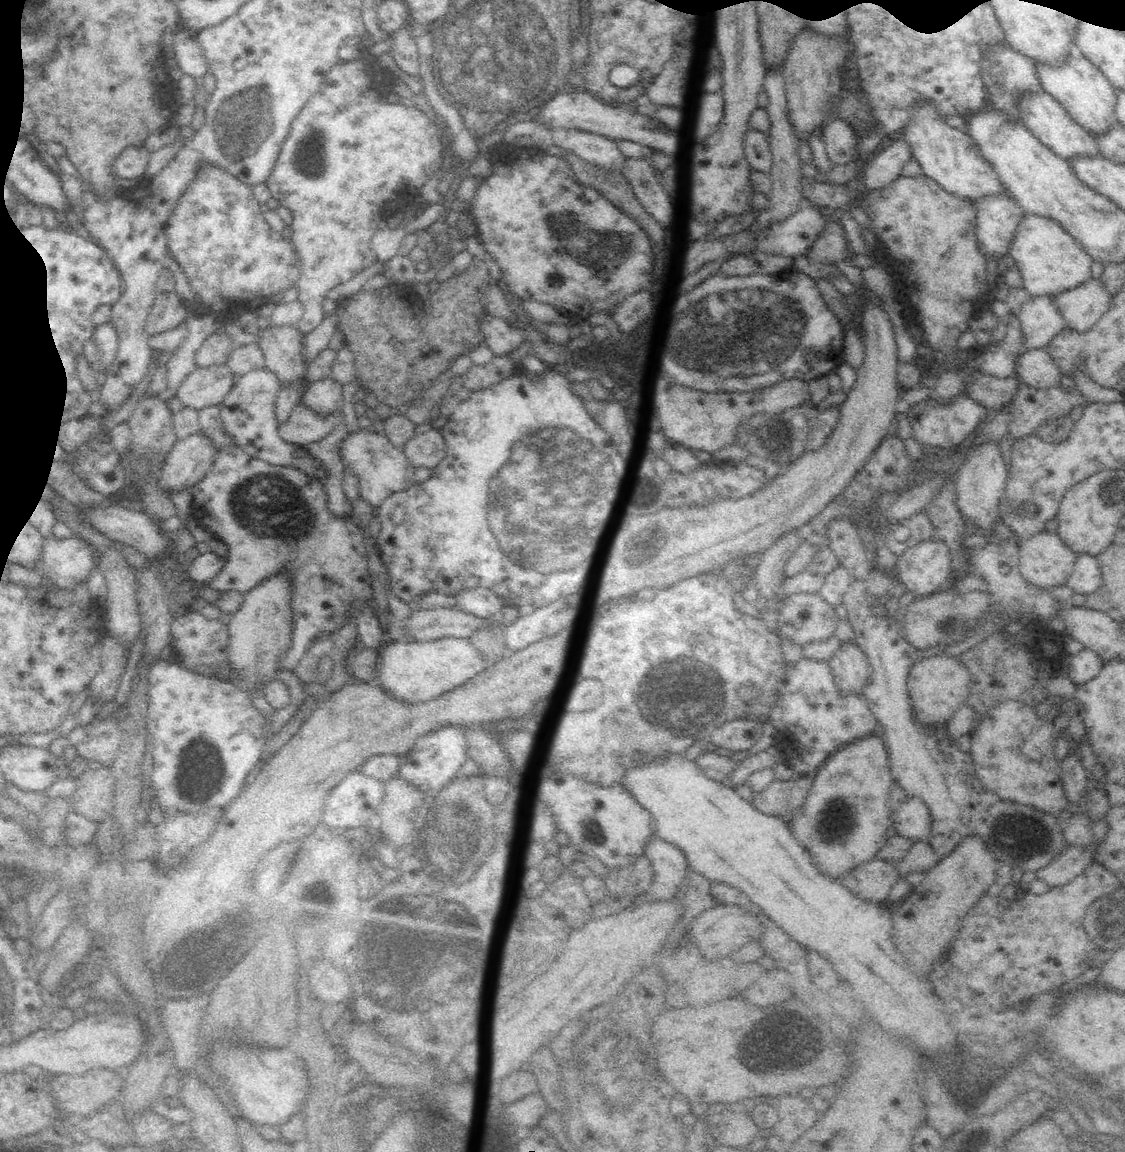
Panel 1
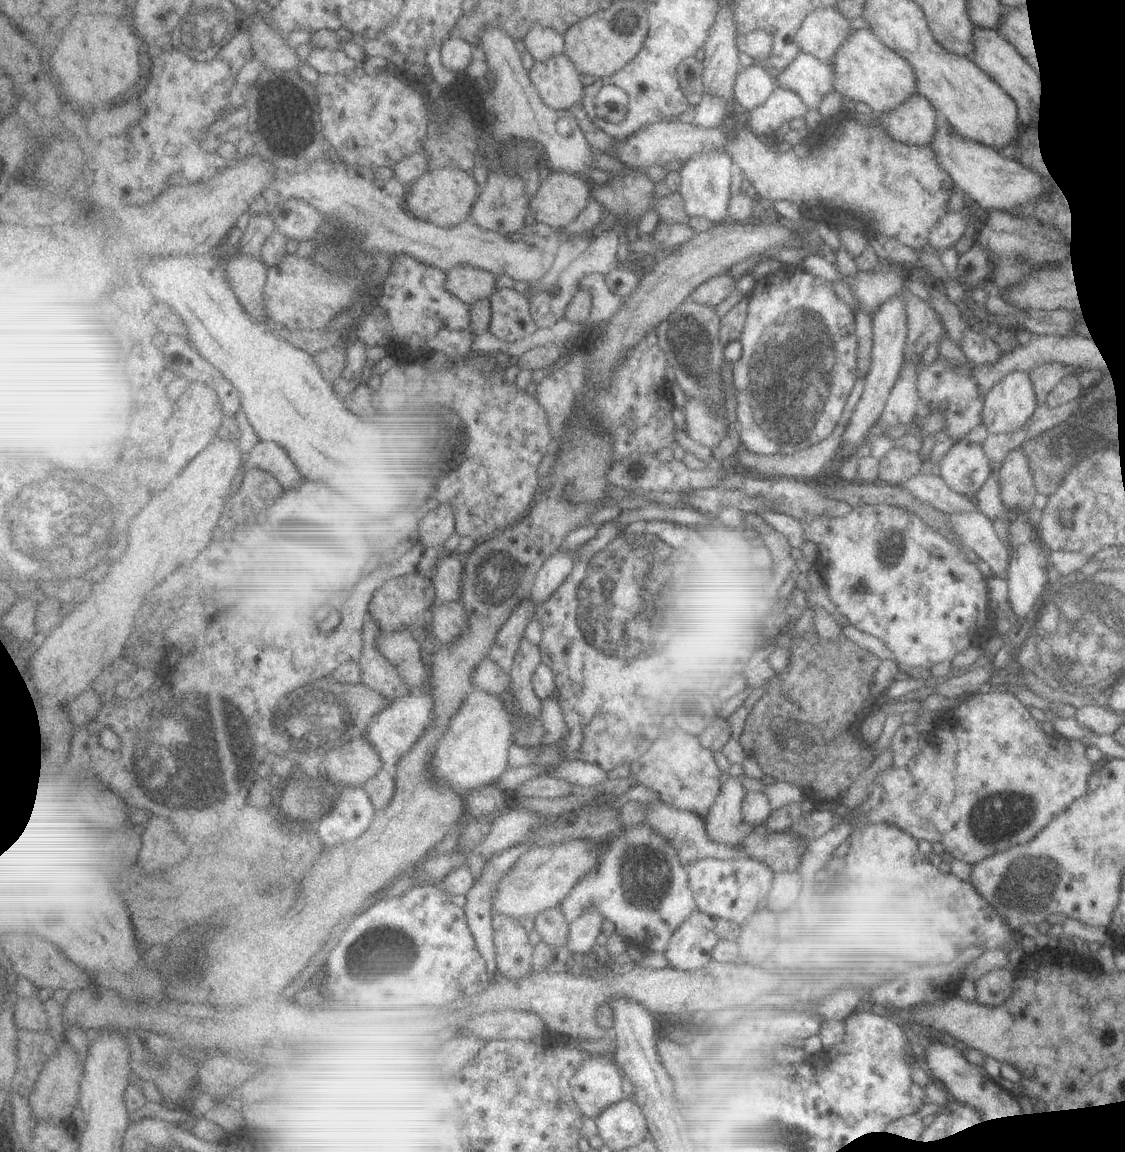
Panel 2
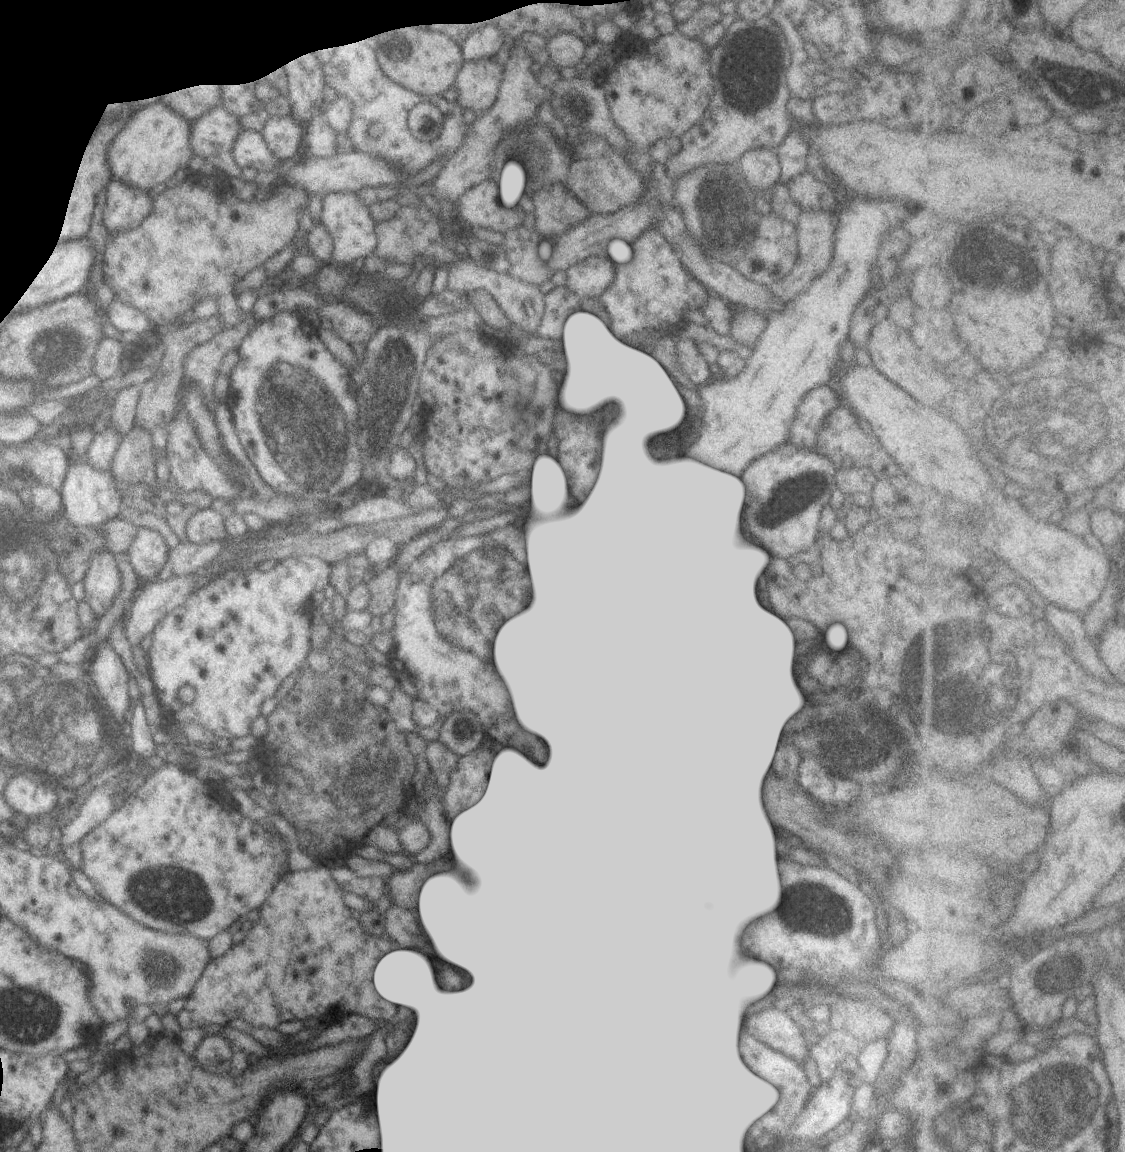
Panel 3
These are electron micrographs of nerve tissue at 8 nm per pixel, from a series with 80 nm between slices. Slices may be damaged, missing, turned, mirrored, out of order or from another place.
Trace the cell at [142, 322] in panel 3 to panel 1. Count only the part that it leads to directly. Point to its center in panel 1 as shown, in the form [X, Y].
[886, 166]

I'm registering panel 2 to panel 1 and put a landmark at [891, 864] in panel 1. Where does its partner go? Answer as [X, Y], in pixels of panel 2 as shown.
[262, 248]

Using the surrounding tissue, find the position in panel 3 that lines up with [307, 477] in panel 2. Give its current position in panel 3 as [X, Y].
[794, 430]

